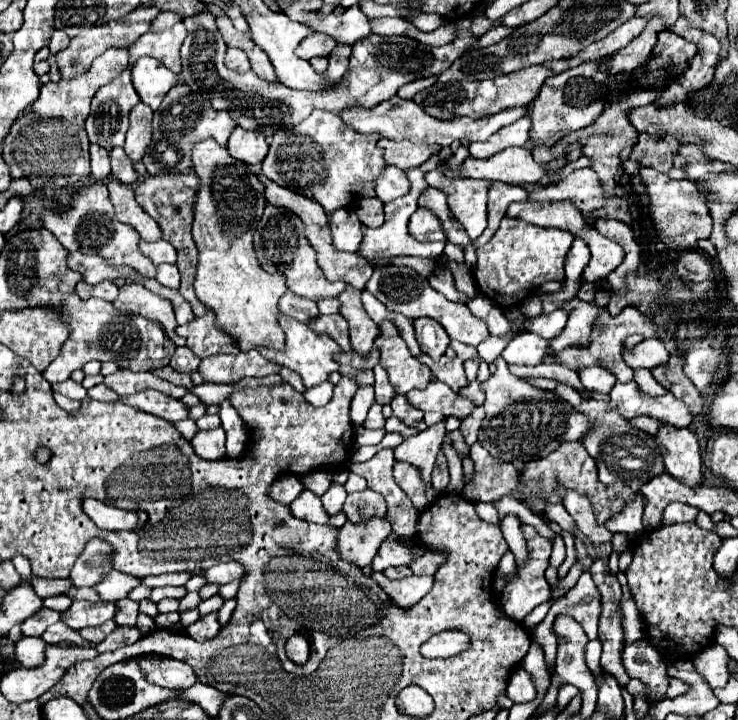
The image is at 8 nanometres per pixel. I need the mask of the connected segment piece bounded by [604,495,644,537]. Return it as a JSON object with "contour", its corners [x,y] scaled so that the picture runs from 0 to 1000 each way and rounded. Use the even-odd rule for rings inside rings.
{"contour":[[[864,688],[856,699],[851,699],[843,707],[843,713],[827,718],[818,729],[829,740],[848,740],[848,743],[859,746],[859,743],[864,743],[864,740],[873,738],[873,729],[870,729],[870,707],[873,707],[870,688]]]}

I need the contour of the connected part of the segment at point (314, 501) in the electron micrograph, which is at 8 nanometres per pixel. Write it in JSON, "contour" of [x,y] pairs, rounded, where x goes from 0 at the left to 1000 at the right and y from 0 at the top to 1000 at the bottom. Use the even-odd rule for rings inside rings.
{"contour":[[[409,682],[393,699],[393,713],[417,726],[444,726],[444,715],[436,707],[434,690],[425,690],[425,685],[417,685],[417,682]]]}

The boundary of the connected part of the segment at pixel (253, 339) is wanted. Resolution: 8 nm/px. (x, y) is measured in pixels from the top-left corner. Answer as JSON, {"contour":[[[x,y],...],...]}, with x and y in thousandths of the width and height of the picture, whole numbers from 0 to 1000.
{"contour":[[[287,193],[271,196],[260,210],[263,238],[271,249],[271,263],[263,288],[260,326],[271,349],[263,401],[268,415],[293,435],[293,454],[309,463],[325,488],[344,482],[369,482],[385,488],[385,460],[377,451],[377,418],[388,407],[388,390],[379,379],[360,379],[341,343],[341,326],[360,288],[358,265],[347,243],[322,226],[306,204]]]}

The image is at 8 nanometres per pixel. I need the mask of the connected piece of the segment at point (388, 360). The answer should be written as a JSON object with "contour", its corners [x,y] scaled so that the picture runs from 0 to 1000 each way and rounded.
{"contour":[[[531,446],[515,451],[515,465],[507,474],[507,482],[515,488],[515,507],[523,513],[539,549],[550,549],[556,540],[577,540],[583,532],[583,513],[556,493]]]}

